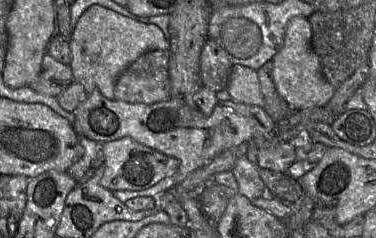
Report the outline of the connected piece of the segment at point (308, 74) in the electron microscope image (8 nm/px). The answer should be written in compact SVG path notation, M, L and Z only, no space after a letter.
M294 16L287 24L284 44L272 58L273 82L292 110L326 106L336 89L324 77L319 56L312 47L309 17Z

